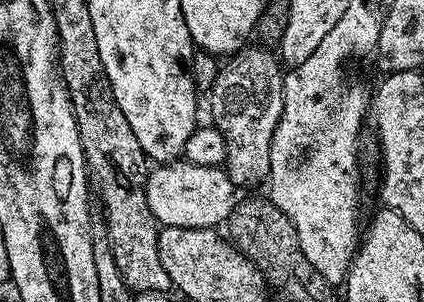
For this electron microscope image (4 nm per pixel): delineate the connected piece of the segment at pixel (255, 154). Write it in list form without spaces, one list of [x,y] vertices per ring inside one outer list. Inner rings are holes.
[[[247,45],[242,50],[235,51],[219,66],[216,81],[208,93],[210,115],[214,118],[211,119],[212,126],[222,134],[226,142],[224,169],[235,188],[258,187],[261,183],[263,186],[270,178],[270,142],[276,133],[276,125],[282,112],[283,74],[279,56],[261,45]]]

